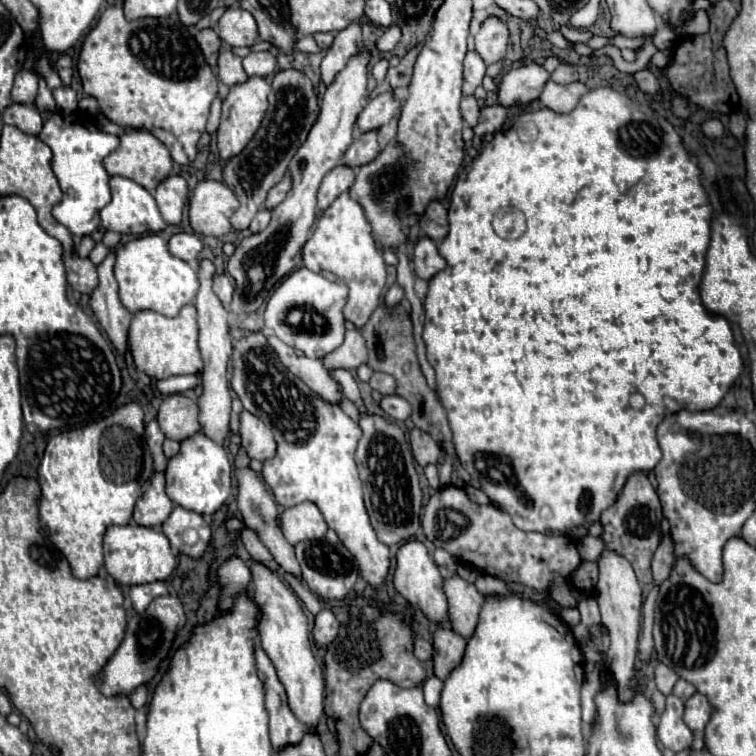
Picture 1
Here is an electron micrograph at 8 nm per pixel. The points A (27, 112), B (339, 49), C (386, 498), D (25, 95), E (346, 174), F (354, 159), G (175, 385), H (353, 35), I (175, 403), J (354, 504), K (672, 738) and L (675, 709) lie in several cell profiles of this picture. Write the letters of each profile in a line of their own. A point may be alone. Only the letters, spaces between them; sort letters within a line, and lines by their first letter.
A
B H
C
D
E
F
G
I
J
K L

